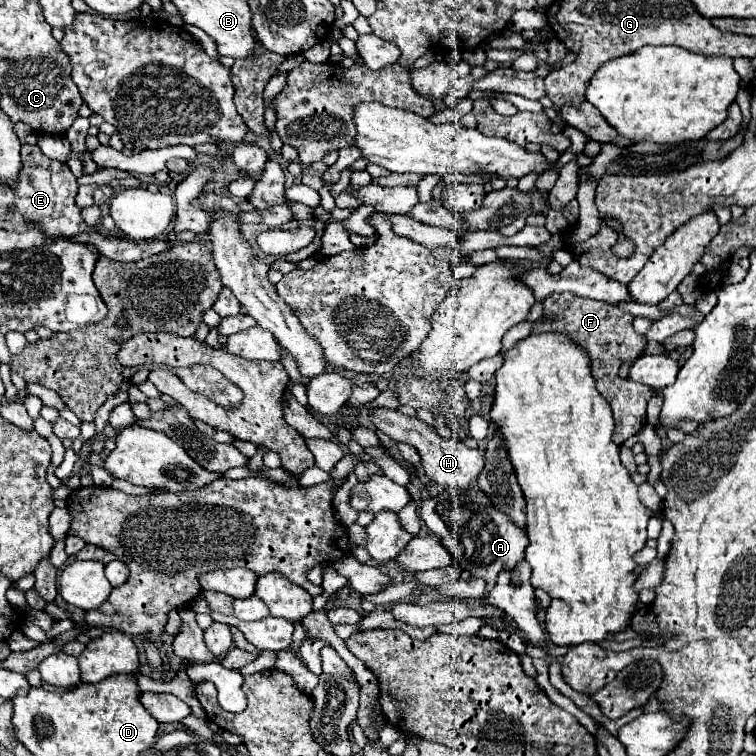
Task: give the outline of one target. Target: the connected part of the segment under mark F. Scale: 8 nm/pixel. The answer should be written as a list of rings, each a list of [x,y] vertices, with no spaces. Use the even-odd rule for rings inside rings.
[[[552,293],[544,299],[544,315],[552,317],[546,323],[540,323],[534,327],[532,333],[544,333],[544,331],[566,331],[576,343],[580,343],[592,357],[592,375],[596,379],[596,387],[600,395],[610,403],[612,415],[616,421],[614,441],[622,445],[628,437],[636,435],[646,425],[646,405],[652,397],[652,389],[626,381],[620,377],[620,367],[624,361],[636,361],[644,349],[646,349],[646,337],[636,333],[632,327],[634,315],[618,309],[616,305],[574,297],[572,293]]]

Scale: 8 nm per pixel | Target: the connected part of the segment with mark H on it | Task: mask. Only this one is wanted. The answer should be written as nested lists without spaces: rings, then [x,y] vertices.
[[[378,409],[374,415],[372,415],[372,423],[386,435],[390,435],[394,441],[404,441],[412,447],[416,447],[416,451],[420,453],[422,457],[422,465],[424,465],[424,471],[426,475],[442,485],[442,487],[460,487],[460,489],[468,489],[472,487],[484,465],[486,465],[486,451],[482,449],[468,449],[464,443],[460,441],[454,441],[454,439],[444,439],[440,437],[434,429],[430,429],[424,421],[420,419],[412,419],[412,417],[406,417],[402,415],[400,411],[396,409]]]

